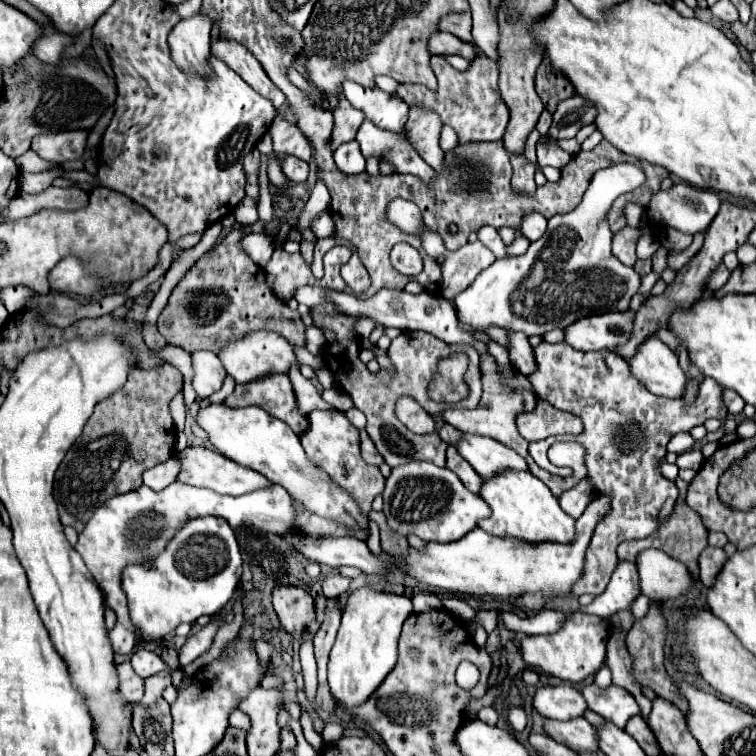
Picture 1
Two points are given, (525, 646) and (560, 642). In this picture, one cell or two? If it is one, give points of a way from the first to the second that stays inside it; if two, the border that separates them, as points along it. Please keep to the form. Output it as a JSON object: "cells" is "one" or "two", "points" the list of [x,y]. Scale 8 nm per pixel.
{"cells":"one","points":[[560,655]]}

